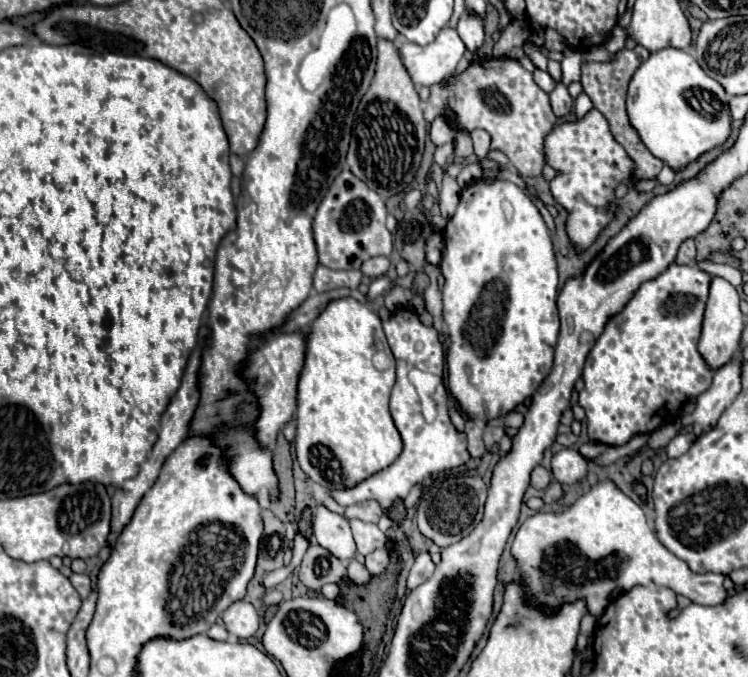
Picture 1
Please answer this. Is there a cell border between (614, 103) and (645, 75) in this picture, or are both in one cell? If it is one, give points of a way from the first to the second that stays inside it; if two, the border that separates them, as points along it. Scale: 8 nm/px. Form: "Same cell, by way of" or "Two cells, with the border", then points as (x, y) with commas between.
Two cells, with the border (651, 54), (632, 75), (628, 85), (625, 104), (630, 123), (638, 132), (644, 147), (657, 160), (662, 161), (664, 165)

